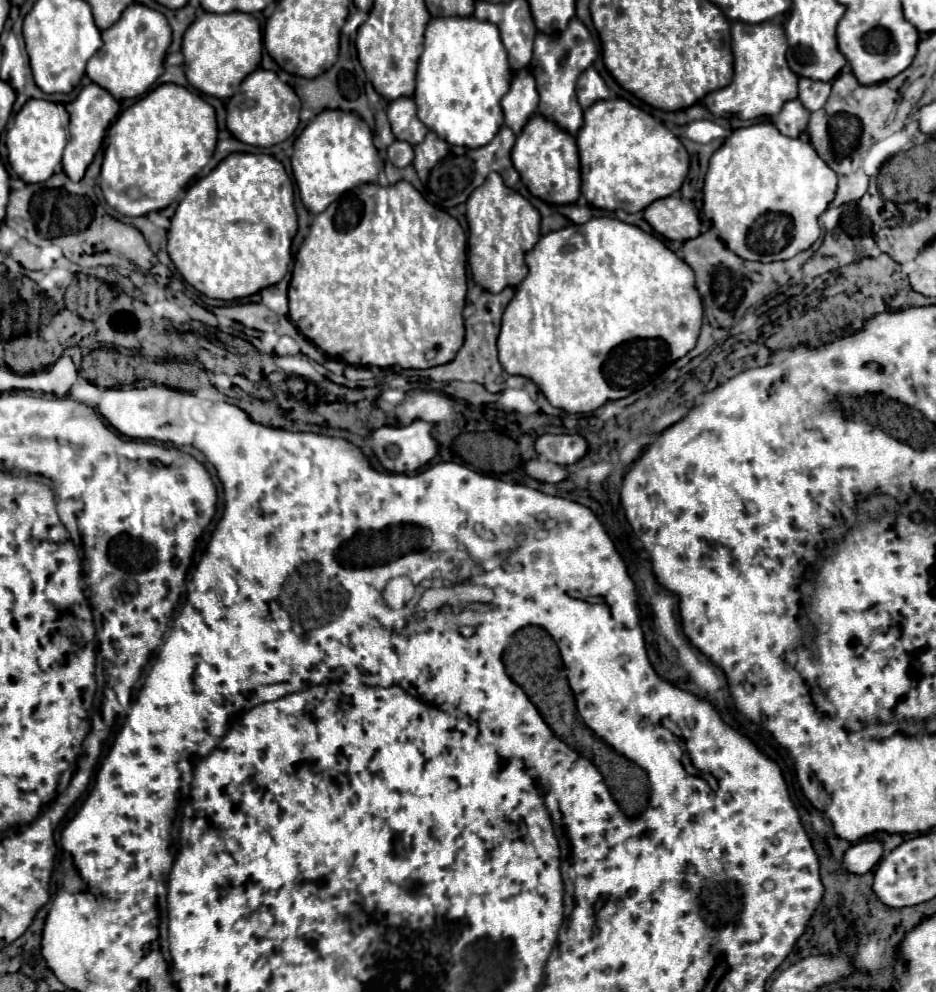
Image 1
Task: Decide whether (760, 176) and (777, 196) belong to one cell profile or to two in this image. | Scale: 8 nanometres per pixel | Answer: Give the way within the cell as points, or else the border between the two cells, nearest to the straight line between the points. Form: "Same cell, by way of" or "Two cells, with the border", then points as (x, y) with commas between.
Same cell, by way of (770, 186)

